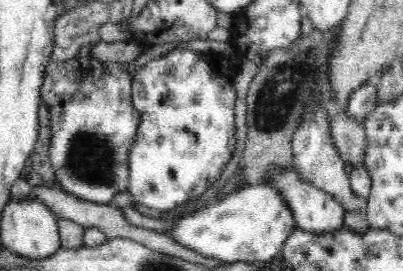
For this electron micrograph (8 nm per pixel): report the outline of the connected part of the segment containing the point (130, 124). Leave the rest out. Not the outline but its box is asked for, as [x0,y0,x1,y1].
[41,45,141,204]

